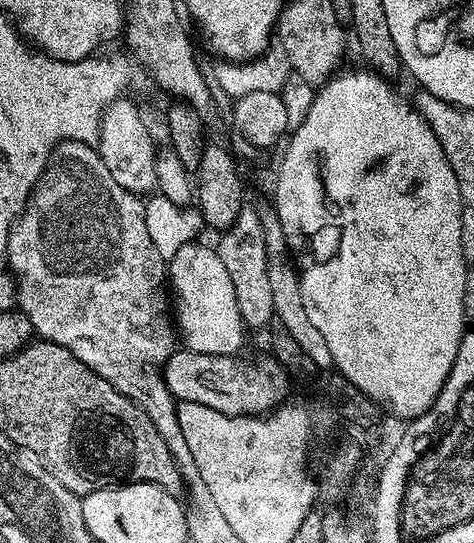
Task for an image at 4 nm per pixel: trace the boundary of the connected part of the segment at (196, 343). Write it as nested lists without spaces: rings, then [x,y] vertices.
[[[195,240],[184,244],[184,248],[168,260],[168,286],[172,291],[176,334],[185,349],[197,354],[237,355],[246,342],[248,328],[242,322],[240,307],[236,304],[236,288],[232,288],[232,276],[228,276],[228,268],[224,268],[217,249],[200,243]]]

